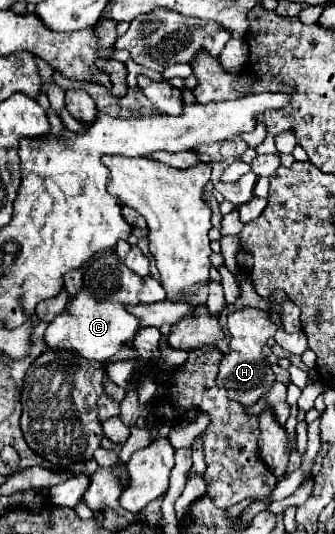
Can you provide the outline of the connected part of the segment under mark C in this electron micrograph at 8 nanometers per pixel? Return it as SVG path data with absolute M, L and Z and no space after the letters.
M107 251L99 255L85 267L85 285L77 297L69 301L69 311L55 317L49 323L43 339L51 351L71 351L83 355L87 361L105 363L111 359L129 339L137 333L139 321L127 313L127 305L151 305L163 301L167 293L163 293L163 285L157 279L143 279L131 273L115 255L115 251Z

